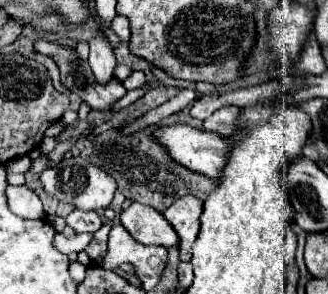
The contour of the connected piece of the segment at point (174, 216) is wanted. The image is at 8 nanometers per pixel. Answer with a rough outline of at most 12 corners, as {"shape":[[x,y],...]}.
{"shape":[[185,195],[163,213],[181,239],[181,261],[191,259],[203,201]]}

